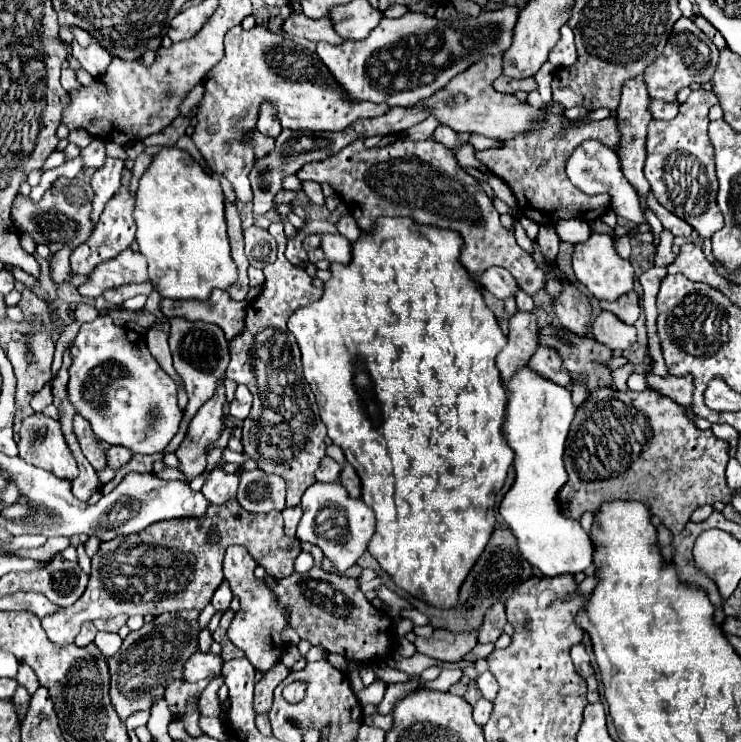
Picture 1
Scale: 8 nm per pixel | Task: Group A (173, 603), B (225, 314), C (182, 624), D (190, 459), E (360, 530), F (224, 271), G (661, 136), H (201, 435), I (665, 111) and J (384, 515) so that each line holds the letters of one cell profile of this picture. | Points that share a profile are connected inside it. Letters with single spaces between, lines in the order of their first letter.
A
B
C
D H
E
F
G
I
J

